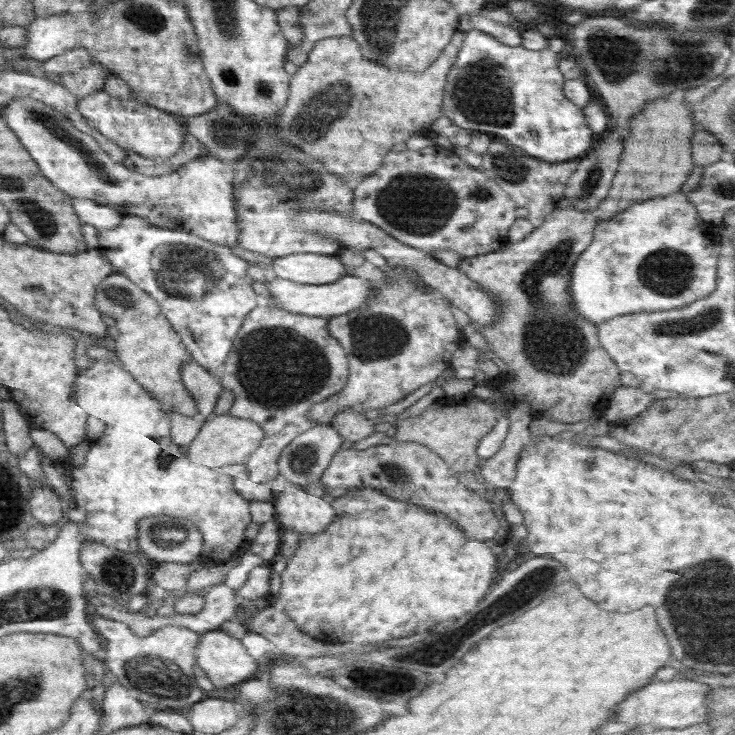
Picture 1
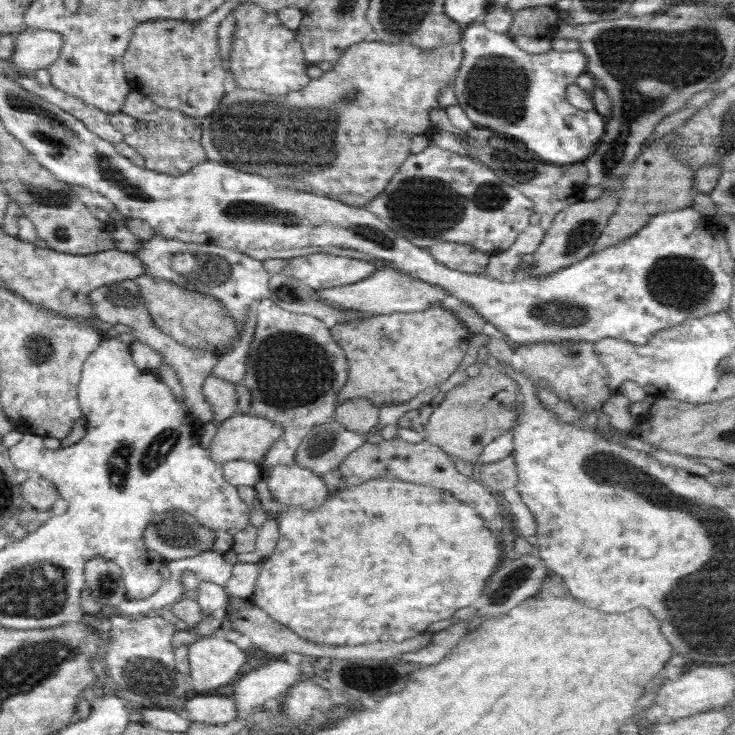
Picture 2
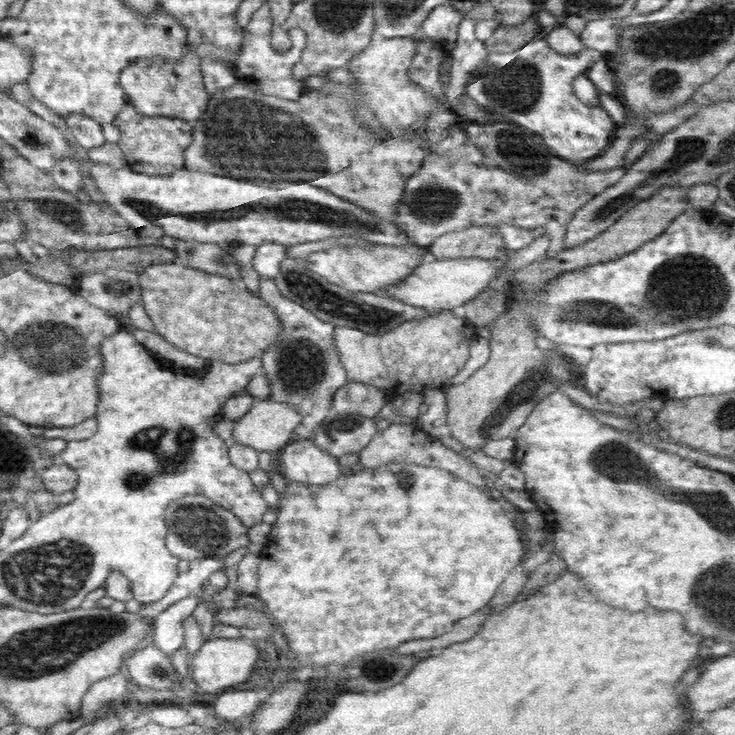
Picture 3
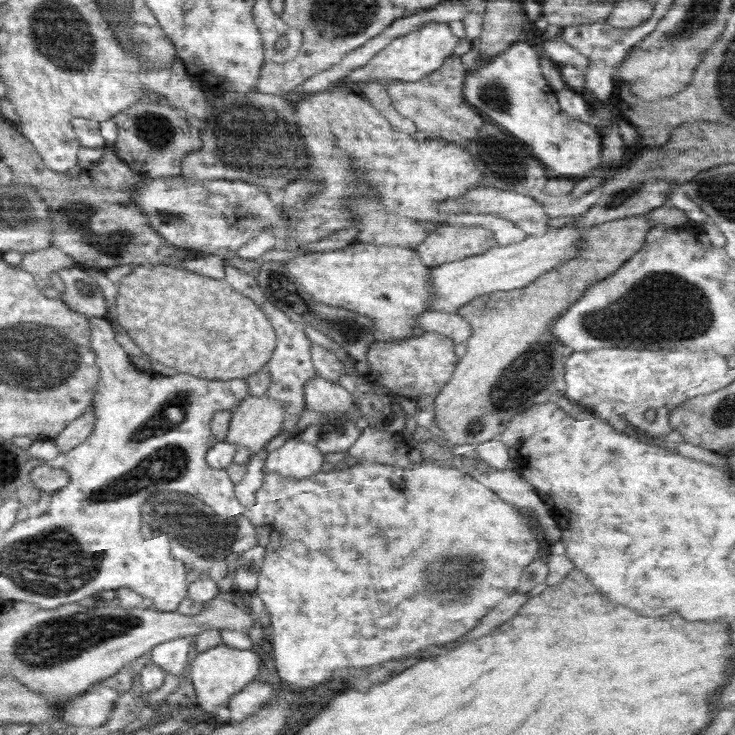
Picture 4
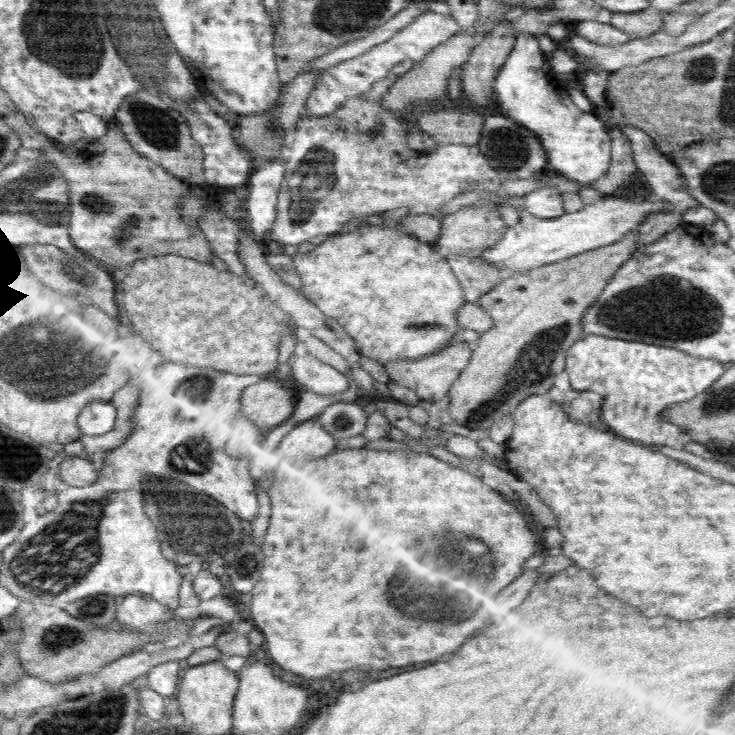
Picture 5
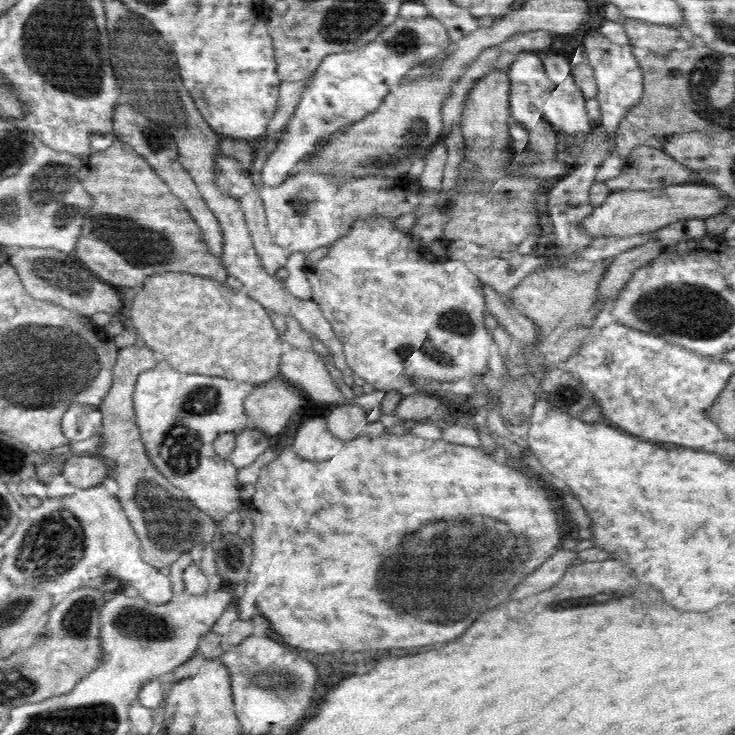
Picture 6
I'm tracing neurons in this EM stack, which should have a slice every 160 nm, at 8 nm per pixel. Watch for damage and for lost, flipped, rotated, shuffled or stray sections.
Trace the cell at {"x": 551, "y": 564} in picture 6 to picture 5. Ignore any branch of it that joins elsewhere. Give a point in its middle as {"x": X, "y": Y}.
{"x": 512, "y": 596}

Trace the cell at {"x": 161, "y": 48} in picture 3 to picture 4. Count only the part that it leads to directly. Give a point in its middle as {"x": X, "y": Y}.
{"x": 56, "y": 53}

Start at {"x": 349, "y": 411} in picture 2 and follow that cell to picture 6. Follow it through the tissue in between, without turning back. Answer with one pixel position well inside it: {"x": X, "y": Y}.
{"x": 306, "y": 369}

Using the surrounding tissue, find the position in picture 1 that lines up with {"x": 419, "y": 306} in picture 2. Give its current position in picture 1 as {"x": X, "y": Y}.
{"x": 408, "y": 303}

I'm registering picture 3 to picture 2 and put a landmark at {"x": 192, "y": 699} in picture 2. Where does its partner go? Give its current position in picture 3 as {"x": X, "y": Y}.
{"x": 202, "y": 694}

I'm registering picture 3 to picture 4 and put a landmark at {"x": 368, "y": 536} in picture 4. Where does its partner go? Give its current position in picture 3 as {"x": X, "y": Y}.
{"x": 367, "y": 534}

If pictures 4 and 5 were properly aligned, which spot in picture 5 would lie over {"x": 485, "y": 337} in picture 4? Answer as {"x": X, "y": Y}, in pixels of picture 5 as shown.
{"x": 490, "y": 330}

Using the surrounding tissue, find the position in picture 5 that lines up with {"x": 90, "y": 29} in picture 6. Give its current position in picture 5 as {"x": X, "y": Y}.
{"x": 89, "y": 16}

